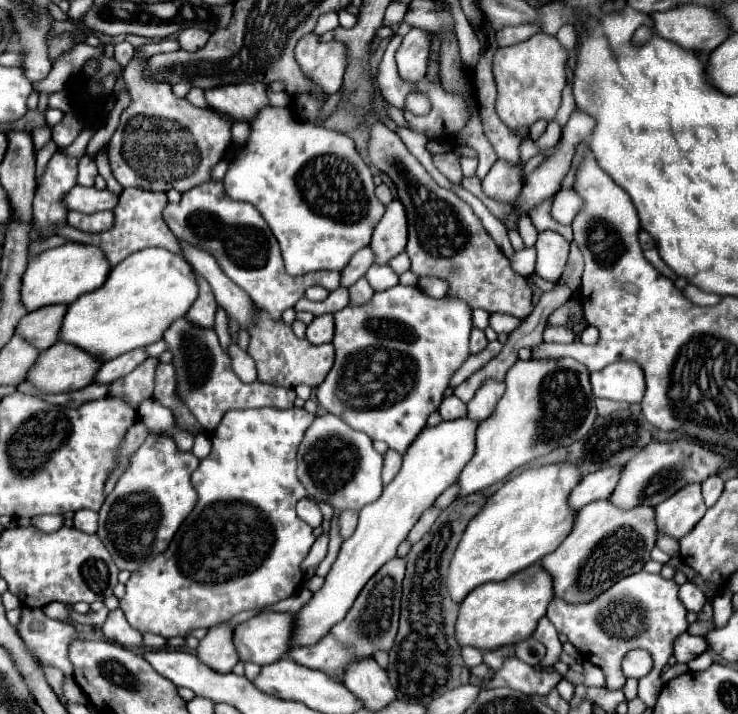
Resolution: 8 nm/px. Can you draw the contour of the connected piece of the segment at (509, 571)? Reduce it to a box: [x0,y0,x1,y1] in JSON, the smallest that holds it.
[446,462,582,602]

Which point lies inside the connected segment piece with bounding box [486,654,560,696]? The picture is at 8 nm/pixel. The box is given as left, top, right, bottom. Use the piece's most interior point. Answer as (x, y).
(515, 674)

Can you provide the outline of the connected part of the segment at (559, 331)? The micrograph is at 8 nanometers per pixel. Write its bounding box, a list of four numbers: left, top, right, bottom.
[544,326,576,344]

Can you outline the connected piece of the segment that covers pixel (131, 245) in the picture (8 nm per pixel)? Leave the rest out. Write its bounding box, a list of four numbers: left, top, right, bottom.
[56,188,180,266]

